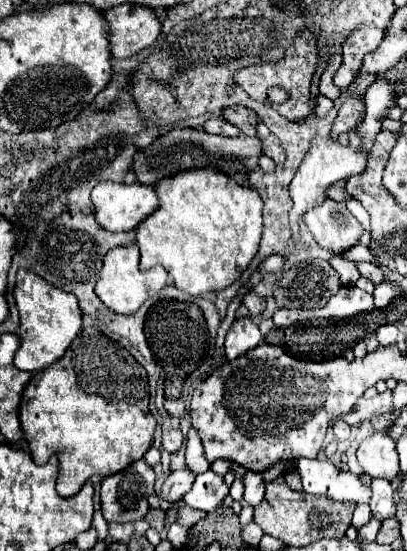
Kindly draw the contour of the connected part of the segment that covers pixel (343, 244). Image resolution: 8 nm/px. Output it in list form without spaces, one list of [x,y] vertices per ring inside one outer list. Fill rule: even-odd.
[[[327,198],[321,206],[311,208],[305,214],[305,224],[309,226],[315,242],[335,256],[357,246],[363,234],[363,226],[347,210],[345,202],[335,202],[331,198]]]

